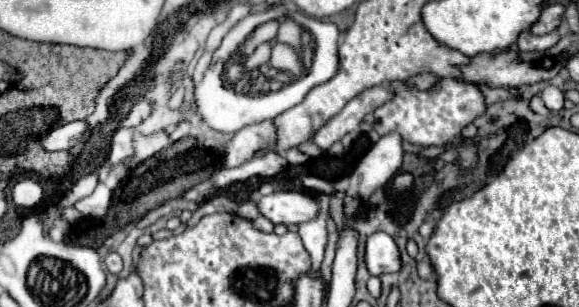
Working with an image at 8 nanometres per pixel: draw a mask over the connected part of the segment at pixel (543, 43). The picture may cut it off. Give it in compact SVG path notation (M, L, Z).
M559 27L551 33L547 33L547 35L533 35L529 31L523 31L517 37L517 45L519 45L521 51L541 51L541 49L553 47L559 39L561 39L561 29Z

